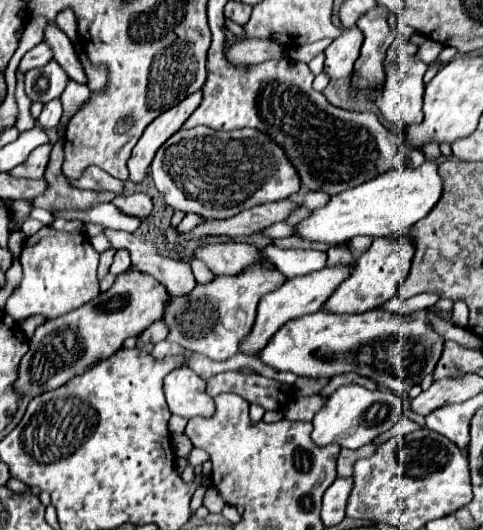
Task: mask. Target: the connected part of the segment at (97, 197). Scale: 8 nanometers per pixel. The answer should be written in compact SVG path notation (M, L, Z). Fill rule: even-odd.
M62 141L54 143L50 161L46 167L46 181L48 189L44 195L34 199L34 207L42 207L48 211L66 211L66 209L90 209L94 205L112 201L116 193L110 191L82 191L68 183L62 173Z

